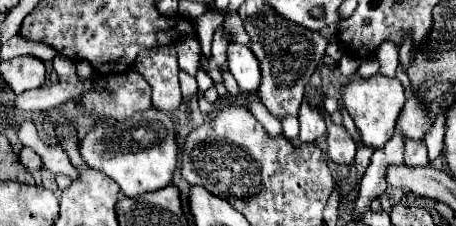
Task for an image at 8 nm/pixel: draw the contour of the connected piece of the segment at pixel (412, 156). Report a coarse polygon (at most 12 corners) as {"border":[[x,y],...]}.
{"border":[[404,139],[404,163],[428,165],[424,141]]}

